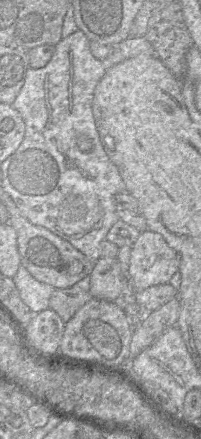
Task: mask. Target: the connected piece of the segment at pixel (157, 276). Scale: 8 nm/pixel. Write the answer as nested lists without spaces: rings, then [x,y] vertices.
[[[141,232],[131,246],[129,274],[136,292],[169,283],[179,265],[178,253],[157,232]]]

